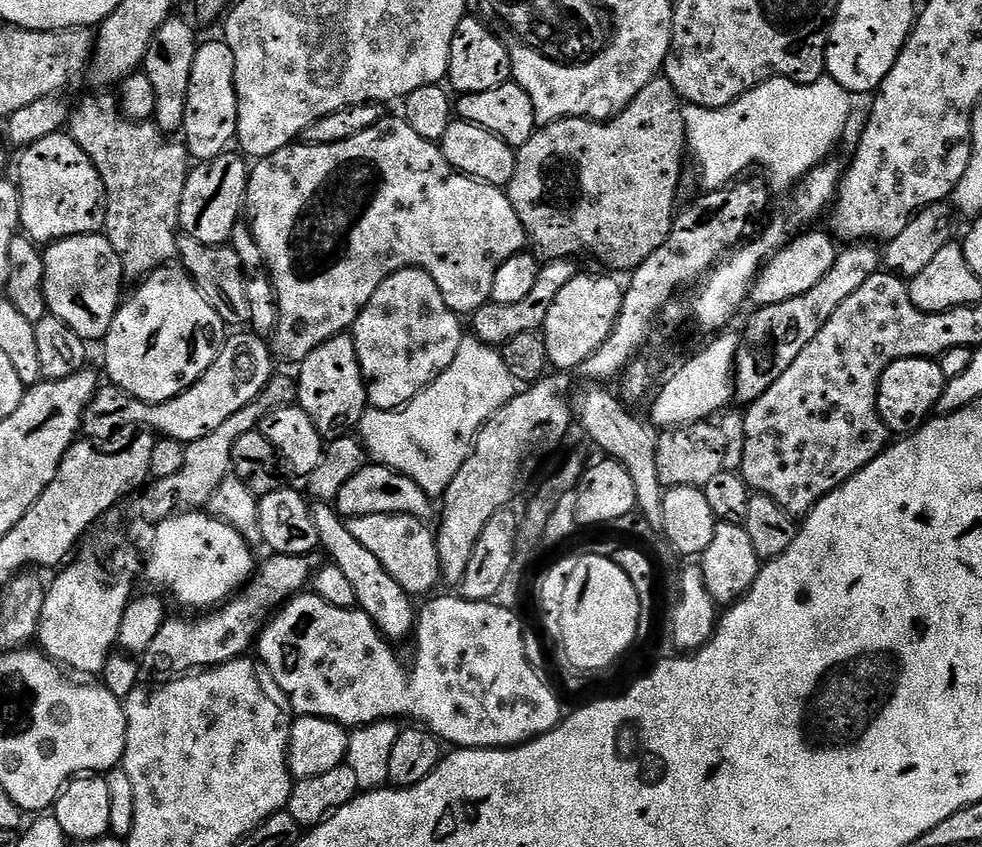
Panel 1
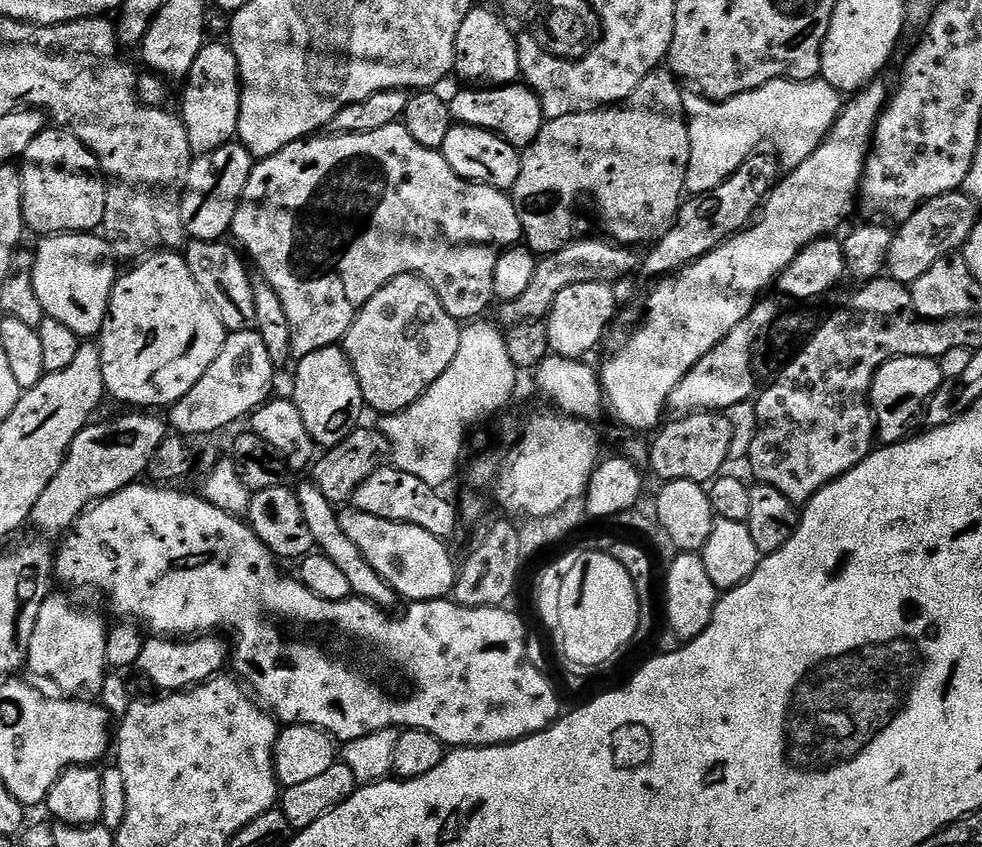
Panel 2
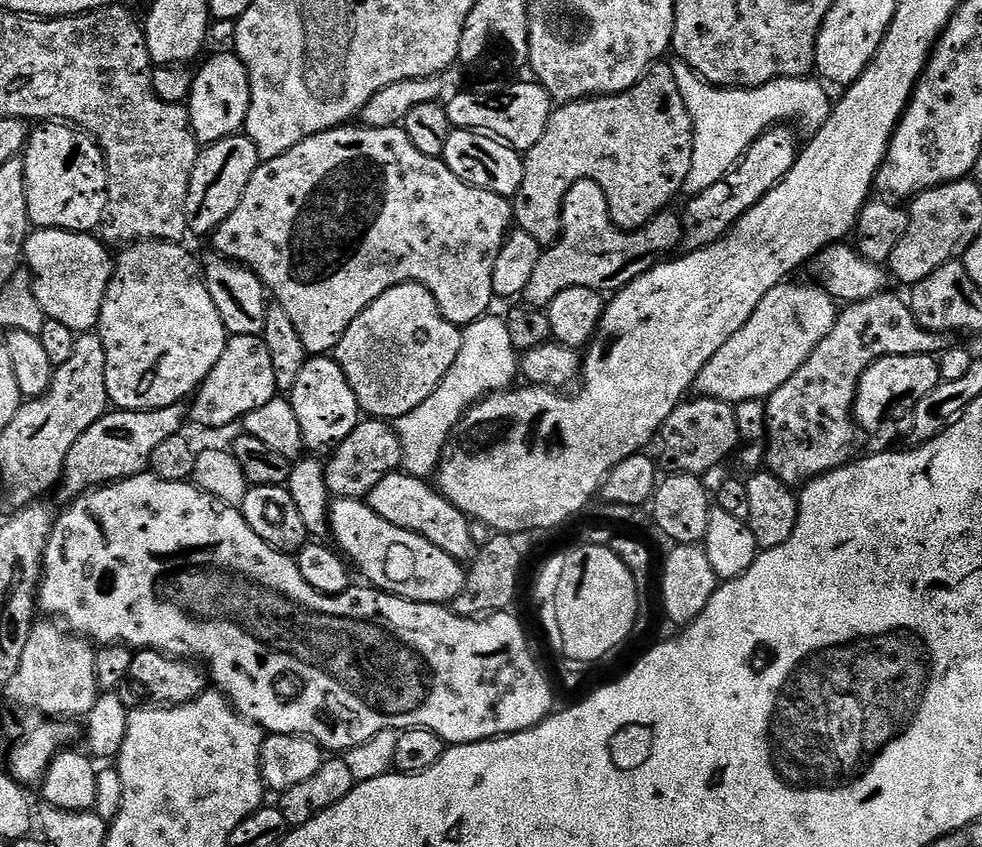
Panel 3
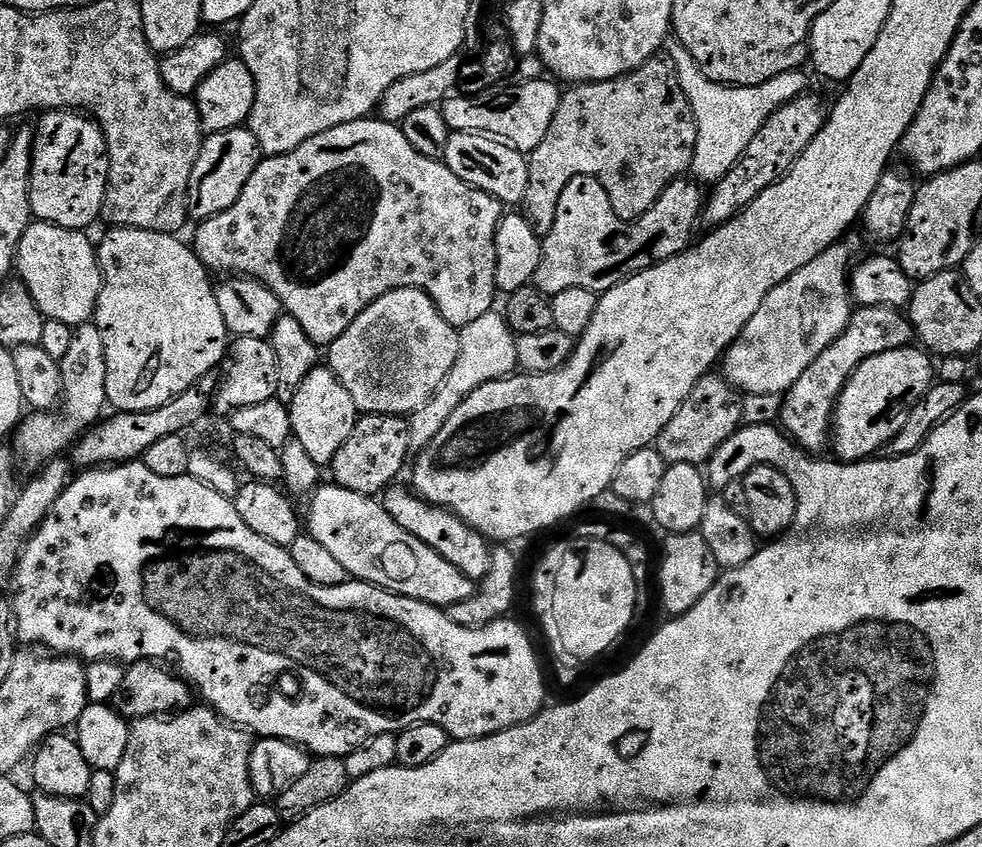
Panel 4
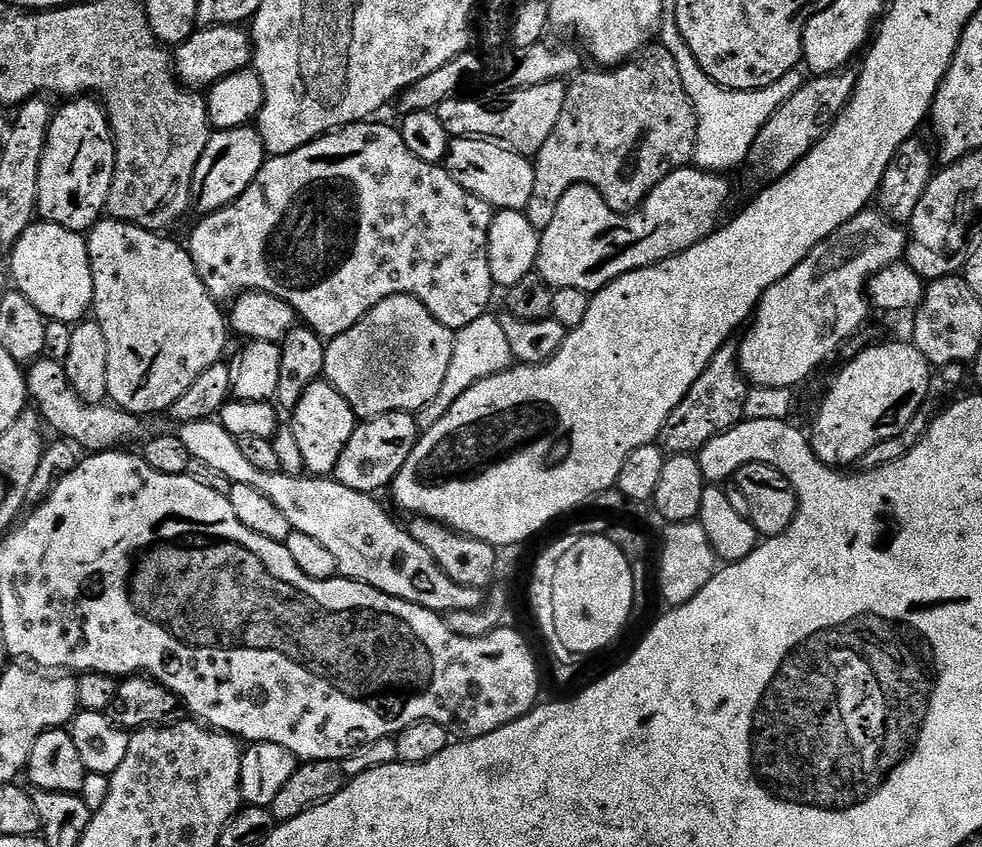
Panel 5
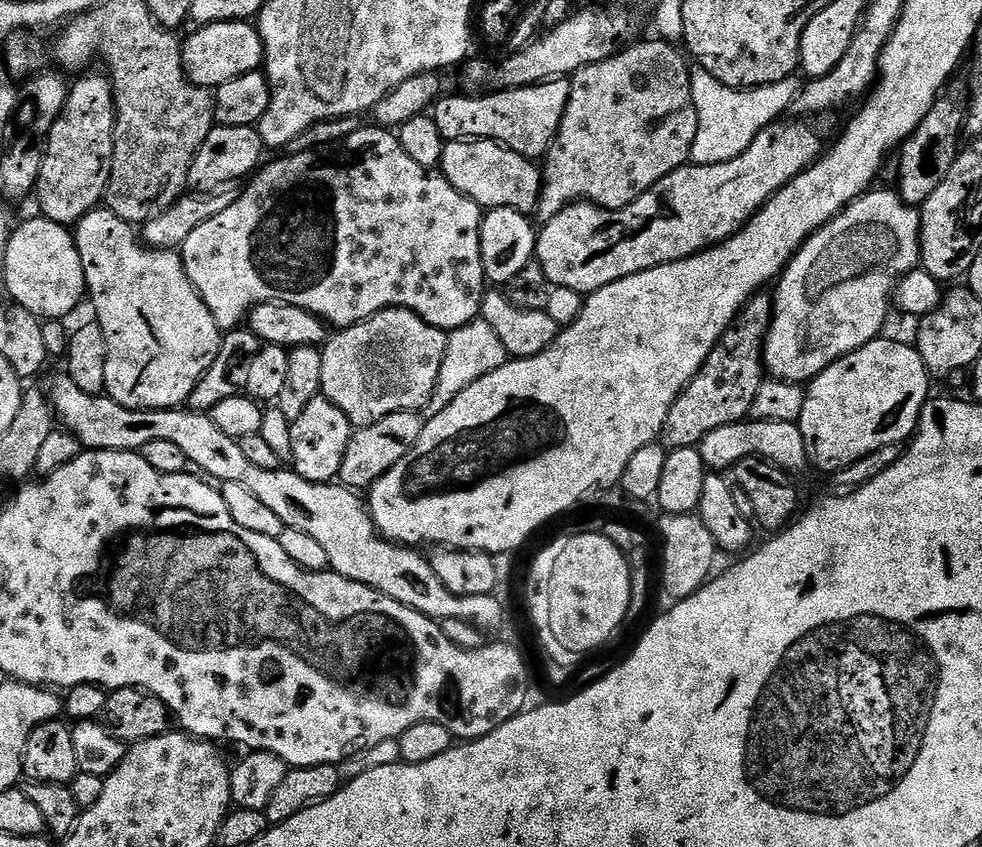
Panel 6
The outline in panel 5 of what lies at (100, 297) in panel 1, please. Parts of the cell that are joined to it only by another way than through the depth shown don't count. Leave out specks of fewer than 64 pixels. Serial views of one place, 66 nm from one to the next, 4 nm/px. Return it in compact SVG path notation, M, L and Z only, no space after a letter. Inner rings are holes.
M34 222L18 238L18 242L10 250L12 256L12 272L10 280L15 291L26 294L34 306L48 320L57 320L63 324L72 326L83 321L89 315L94 294L94 278L90 270L90 254L88 253L88 241L81 233L71 232L57 224L47 222Z

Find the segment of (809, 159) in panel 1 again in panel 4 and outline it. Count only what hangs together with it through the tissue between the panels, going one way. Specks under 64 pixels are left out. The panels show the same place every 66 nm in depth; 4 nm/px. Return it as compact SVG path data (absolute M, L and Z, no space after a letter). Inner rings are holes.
M672 38L667 41L666 55L672 59L678 70L678 82L682 82L682 90L690 102L698 126L694 165L716 164L717 177L724 176L744 157L746 146L750 146L754 134L762 130L770 114L777 112L782 105L796 96L803 96L809 91L809 73L804 73L804 70L778 74L778 78L770 78L770 82L762 86L734 88L730 84L719 84L706 78L698 62L694 62L690 50L686 50L680 40Z

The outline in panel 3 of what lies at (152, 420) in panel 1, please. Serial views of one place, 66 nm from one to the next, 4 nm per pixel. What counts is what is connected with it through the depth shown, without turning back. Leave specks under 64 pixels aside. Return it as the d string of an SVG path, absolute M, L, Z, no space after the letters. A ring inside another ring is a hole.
M233 336L228 341L222 358L210 370L210 374L204 379L194 393L194 399L190 404L190 420L201 424L204 428L228 428L231 424L239 425L250 410L258 410L258 406L266 406L266 402L277 399L278 389L274 378L274 366L270 362L270 350L266 350L266 342L263 336Z

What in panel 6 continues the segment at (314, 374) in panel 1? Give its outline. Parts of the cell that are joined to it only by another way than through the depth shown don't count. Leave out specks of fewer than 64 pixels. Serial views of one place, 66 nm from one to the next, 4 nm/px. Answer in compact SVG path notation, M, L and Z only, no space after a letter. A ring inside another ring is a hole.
M323 394L314 399L302 410L302 414L292 421L290 446L292 447L291 463L294 471L315 484L330 484L339 477L342 458L346 455L346 446L350 442L354 429L350 418L327 400Z

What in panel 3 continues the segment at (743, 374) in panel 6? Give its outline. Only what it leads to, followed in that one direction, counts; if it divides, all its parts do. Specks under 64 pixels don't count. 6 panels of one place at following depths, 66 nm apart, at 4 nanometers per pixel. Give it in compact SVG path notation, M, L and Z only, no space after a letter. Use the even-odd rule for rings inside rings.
M697 395L693 398L685 399L662 422L656 437L652 439L650 445L650 455L657 465L668 474L690 474L691 476L707 477L707 472L712 472L728 455L735 453L741 447L740 441L740 420L736 417L737 409L724 400L715 400L713 396Z

